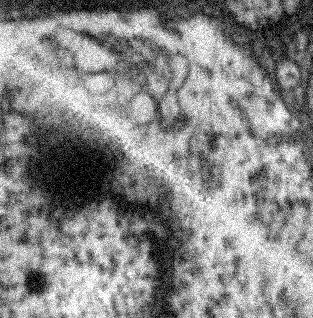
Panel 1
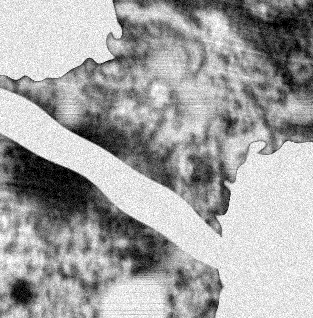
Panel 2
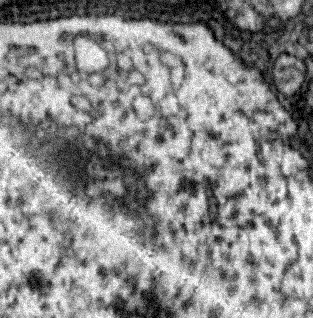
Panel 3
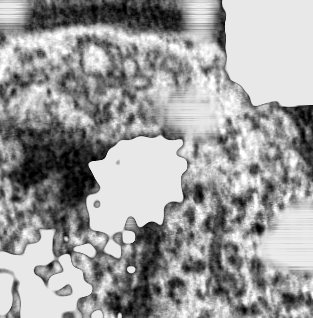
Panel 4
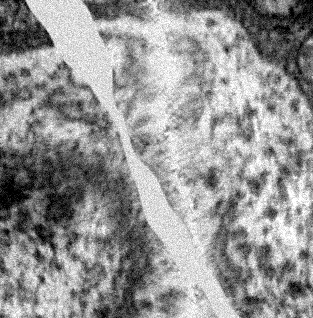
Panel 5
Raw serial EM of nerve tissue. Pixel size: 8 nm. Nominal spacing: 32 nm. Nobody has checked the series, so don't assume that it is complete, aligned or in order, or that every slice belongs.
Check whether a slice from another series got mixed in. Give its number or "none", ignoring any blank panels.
none

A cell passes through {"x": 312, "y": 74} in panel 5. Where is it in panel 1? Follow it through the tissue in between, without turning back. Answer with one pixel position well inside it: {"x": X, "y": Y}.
{"x": 289, "y": 74}

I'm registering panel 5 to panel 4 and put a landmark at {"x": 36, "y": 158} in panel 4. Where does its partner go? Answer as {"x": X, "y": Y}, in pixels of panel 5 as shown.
{"x": 16, "y": 179}

